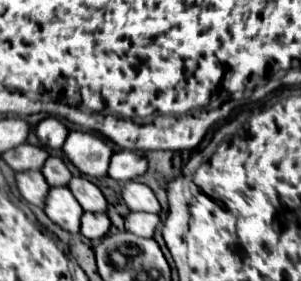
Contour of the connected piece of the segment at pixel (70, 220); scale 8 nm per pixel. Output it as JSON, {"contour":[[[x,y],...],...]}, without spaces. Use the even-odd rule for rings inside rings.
{"contour":[[[52,187],[46,197],[44,213],[50,217],[50,221],[54,221],[64,231],[78,233],[80,217],[84,211],[74,199],[74,195],[70,195],[68,187]]]}

